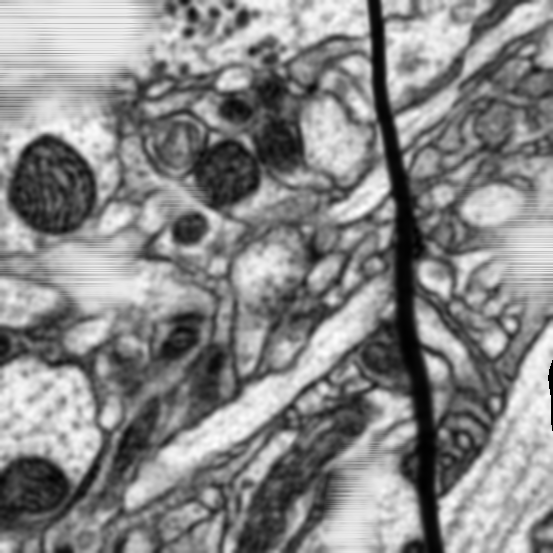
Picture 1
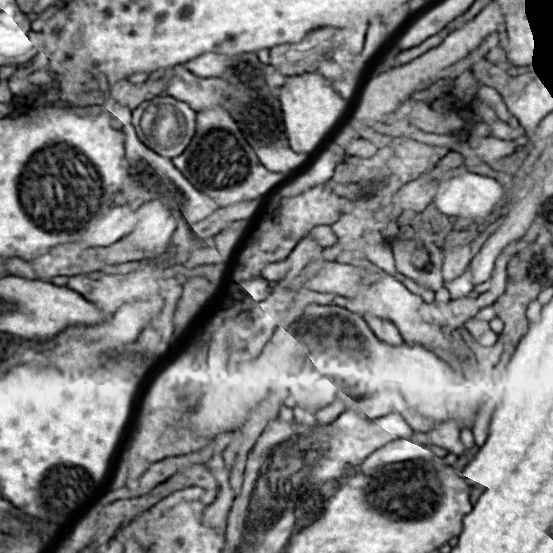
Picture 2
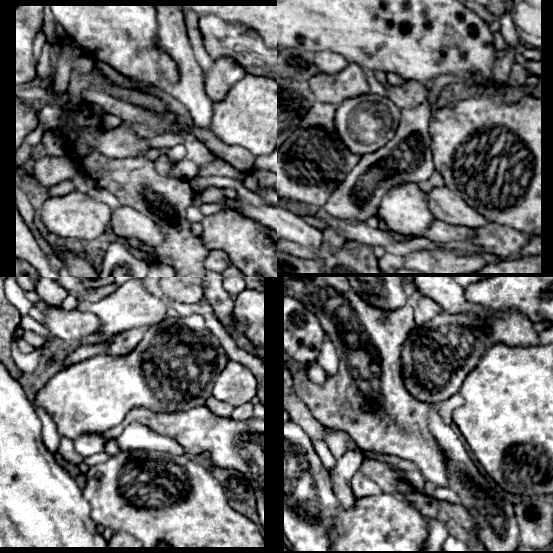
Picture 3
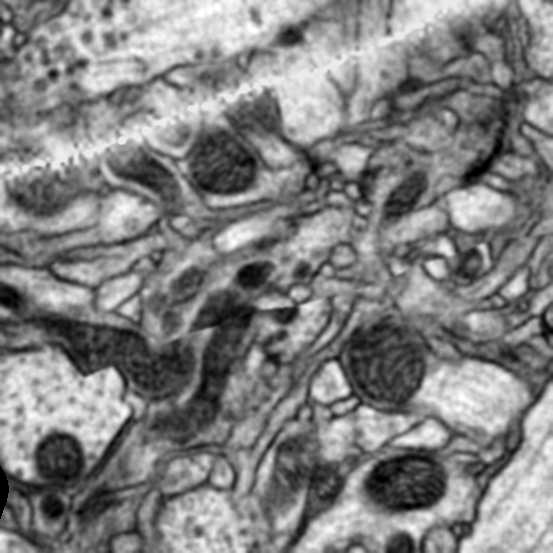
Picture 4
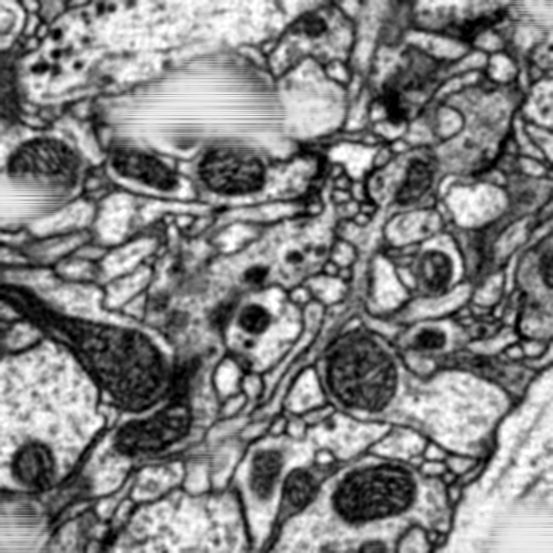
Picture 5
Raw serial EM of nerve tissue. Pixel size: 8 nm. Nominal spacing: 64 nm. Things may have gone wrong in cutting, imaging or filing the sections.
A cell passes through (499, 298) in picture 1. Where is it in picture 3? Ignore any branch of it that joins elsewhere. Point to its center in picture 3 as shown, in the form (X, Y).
(70, 325)

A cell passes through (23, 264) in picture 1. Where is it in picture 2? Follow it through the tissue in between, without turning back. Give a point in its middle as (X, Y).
(16, 267)

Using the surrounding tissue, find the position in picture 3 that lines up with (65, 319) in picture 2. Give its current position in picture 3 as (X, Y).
(509, 298)

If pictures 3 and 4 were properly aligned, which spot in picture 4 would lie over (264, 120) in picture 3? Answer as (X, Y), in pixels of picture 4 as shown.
(298, 115)

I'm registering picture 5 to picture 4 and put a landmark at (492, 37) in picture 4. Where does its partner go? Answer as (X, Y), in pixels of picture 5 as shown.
(497, 37)

